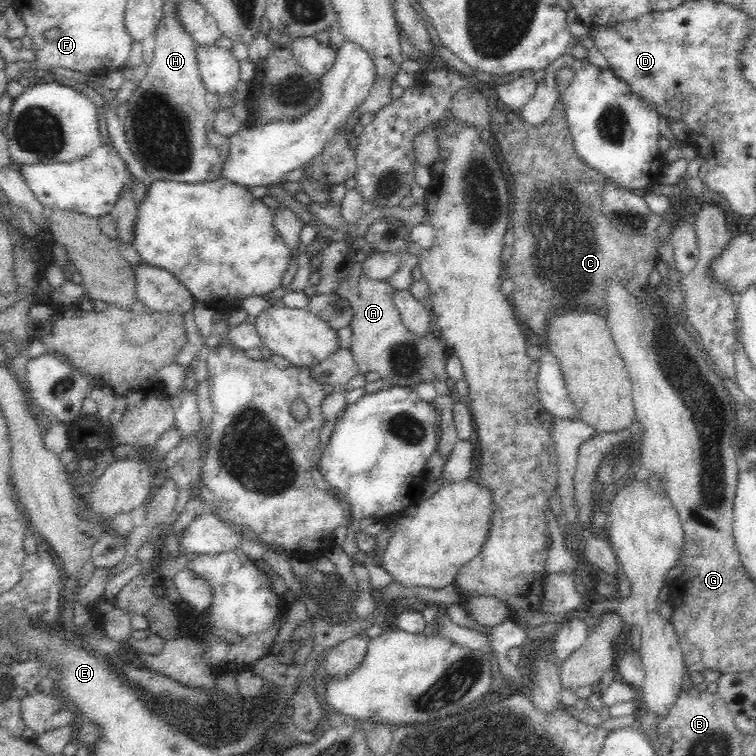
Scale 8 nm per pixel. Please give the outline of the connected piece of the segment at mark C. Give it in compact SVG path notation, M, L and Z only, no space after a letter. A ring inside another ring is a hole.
M506 112L508 112L508 114L506 114L506 124L498 130L496 138L492 140L496 146L496 152L503 162L506 174L508 175L508 190L511 198L509 206L511 216L510 228L513 231L514 242L512 244L512 257L505 265L505 271L508 273L508 276L511 276L512 281L514 281L515 287L509 299L516 320L526 324L526 326L537 335L542 335L544 337L546 334L546 326L548 326L548 319L546 319L546 316L548 316L552 310L558 308L561 310L570 310L570 308L572 308L572 310L574 310L574 308L576 308L576 310L590 310L591 308L589 307L592 307L592 310L602 311L604 308L604 296L606 296L606 288L608 288L610 279L620 279L631 294L635 296L645 296L646 290L644 290L644 287L648 282L649 273L653 269L653 266L657 264L657 260L653 257L654 253L657 252L655 246L656 237L654 235L627 235L614 228L612 223L605 217L601 210L600 196L603 191L603 186L606 184L606 176L598 171L598 169L588 166L575 151L572 137L568 132L568 123L566 123L565 113L554 112L543 125L538 125L528 130L528 124L524 122L524 117L522 117L520 112Z

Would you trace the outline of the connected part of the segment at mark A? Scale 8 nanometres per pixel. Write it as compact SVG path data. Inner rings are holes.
M354 263L350 275L341 283L335 294L346 298L353 309L353 320L348 328L347 339L351 342L351 353L357 368L357 372L376 372L379 378L386 382L392 382L392 387L415 387L419 383L433 383L434 380L443 380L452 387L453 380L446 371L446 362L451 356L449 345L445 339L437 334L428 332L426 336L417 336L404 326L399 311L394 307L394 289L387 281L372 281L364 277L362 264Z

